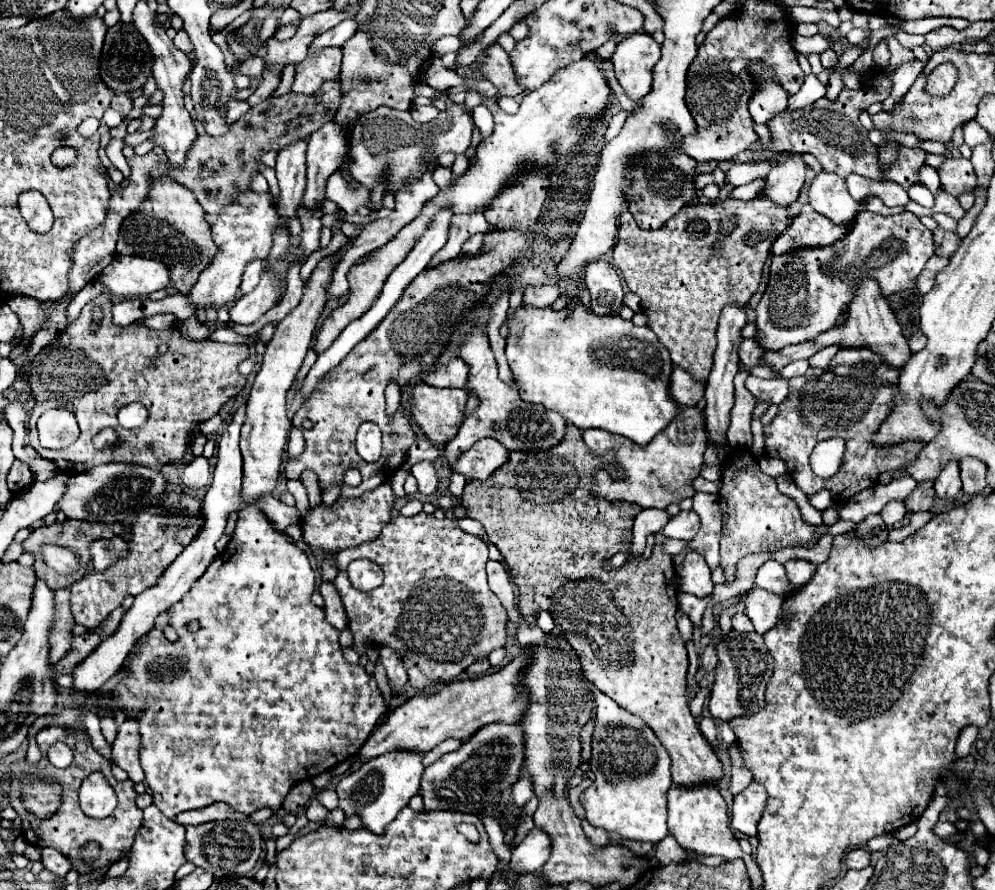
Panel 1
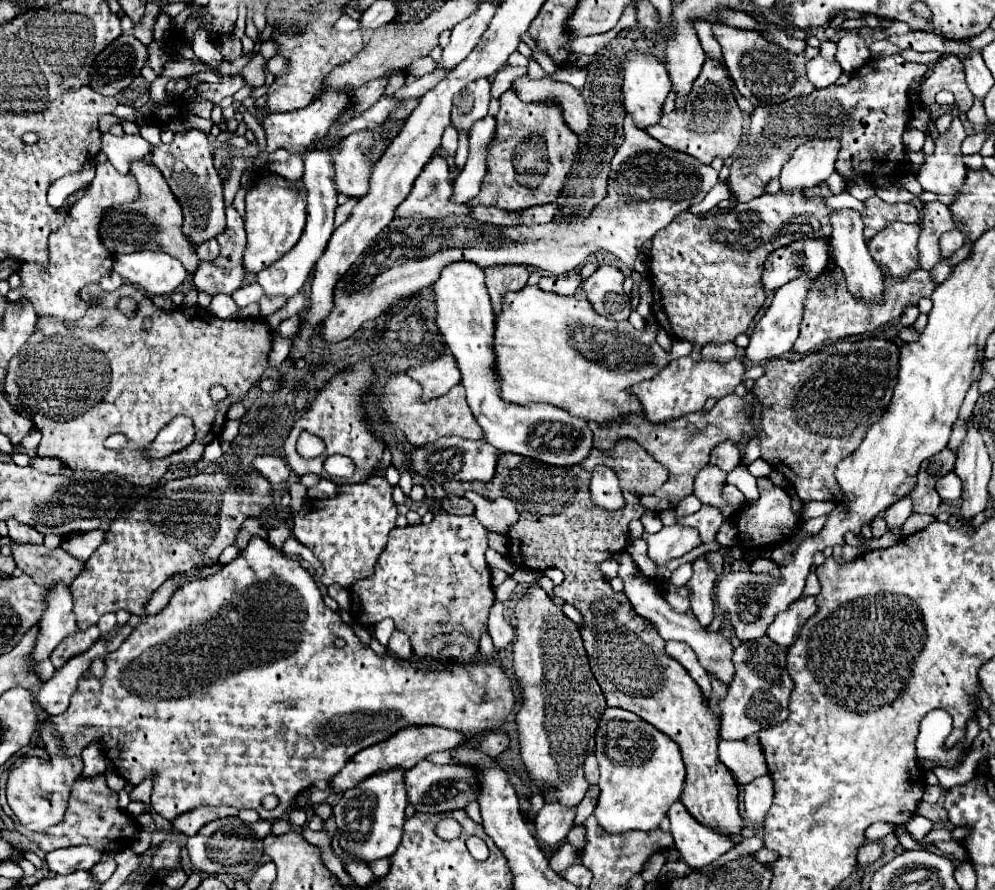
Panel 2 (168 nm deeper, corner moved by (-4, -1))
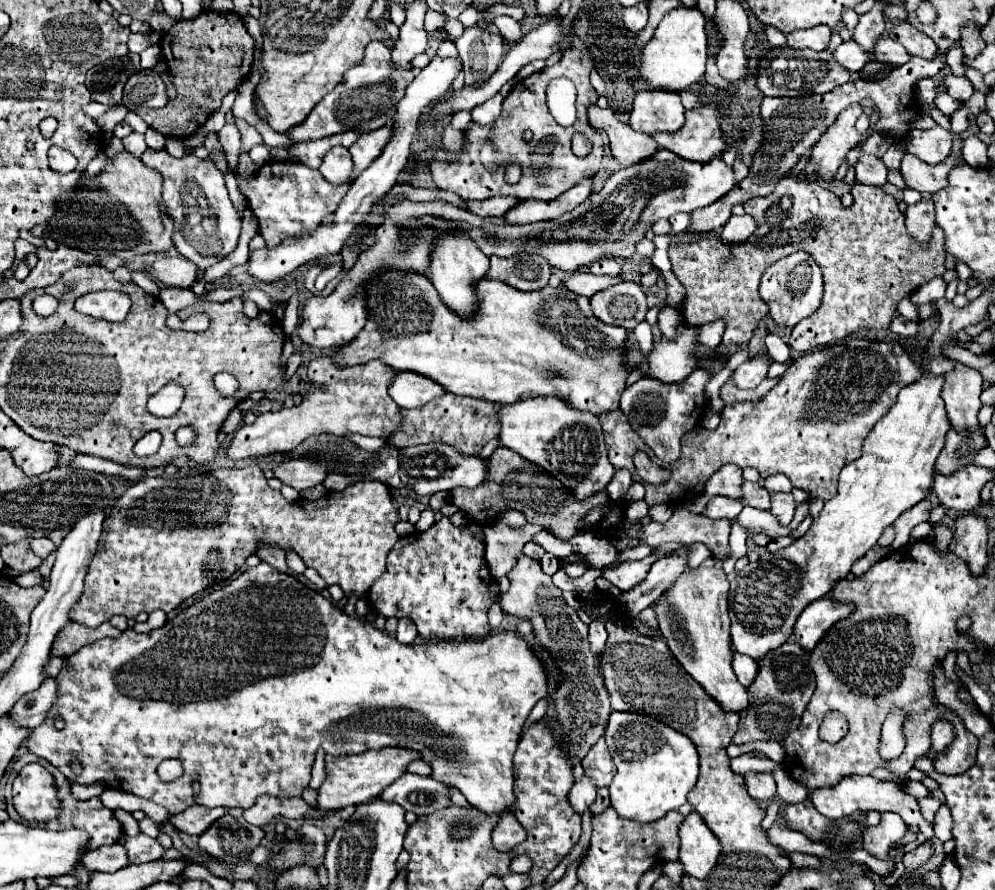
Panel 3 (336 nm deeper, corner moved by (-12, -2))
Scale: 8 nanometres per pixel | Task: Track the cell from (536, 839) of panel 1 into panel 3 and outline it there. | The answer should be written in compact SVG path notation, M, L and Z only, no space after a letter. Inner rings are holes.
M582 778L578 782L574 782L570 794L568 794L568 802L570 806L578 812L578 814L584 814L584 810L590 808L590 804L596 800L596 786L594 786L594 780L590 778Z

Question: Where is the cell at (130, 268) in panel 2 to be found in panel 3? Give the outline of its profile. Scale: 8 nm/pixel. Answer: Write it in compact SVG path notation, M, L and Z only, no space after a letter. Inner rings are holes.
M160 254L146 272L152 276L152 280L168 288L190 288L198 278L198 266L194 262L170 254Z

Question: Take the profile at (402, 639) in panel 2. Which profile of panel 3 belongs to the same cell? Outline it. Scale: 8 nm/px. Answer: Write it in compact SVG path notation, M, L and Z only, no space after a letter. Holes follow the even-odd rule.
M402 618L402 620L400 620L400 624L398 624L396 640L398 640L398 642L402 642L402 644L410 644L410 642L414 642L414 640L416 640L416 636L418 636L418 632L416 632L414 622L412 622L410 618Z

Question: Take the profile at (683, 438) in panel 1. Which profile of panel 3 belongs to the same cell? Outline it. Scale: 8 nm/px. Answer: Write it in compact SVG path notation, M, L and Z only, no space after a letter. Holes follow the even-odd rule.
M848 338L842 344L828 346L824 350L804 354L798 360L794 360L788 370L782 374L778 384L760 400L756 402L734 402L724 406L722 422L716 430L708 430L698 426L696 428L696 440L688 438L682 442L682 456L672 462L672 464L662 464L672 470L670 482L662 486L650 486L646 484L634 470L632 456L636 450L644 450L648 454L648 444L632 430L628 420L624 418L622 410L614 410L608 414L600 414L600 424L604 430L604 440L608 448L608 458L616 470L626 468L632 474L634 482L642 482L646 488L646 504L648 506L658 506L658 504L684 504L688 500L694 500L704 494L704 486L708 478L724 464L724 462L734 462L740 468L756 468L762 478L768 478L770 474L782 472L790 478L794 488L802 488L810 498L820 498L828 502L838 494L836 484L838 484L838 474L840 470L856 460L860 456L862 442L870 428L894 406L898 392L916 382L920 378L920 366L912 362L910 354L900 342L874 342L866 338Z

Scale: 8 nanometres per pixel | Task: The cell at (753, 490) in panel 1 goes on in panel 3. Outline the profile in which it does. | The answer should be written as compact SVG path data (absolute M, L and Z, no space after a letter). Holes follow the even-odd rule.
M770 492L770 514L778 518L778 522L782 526L788 526L794 518L794 496L792 494L784 494L784 492Z

